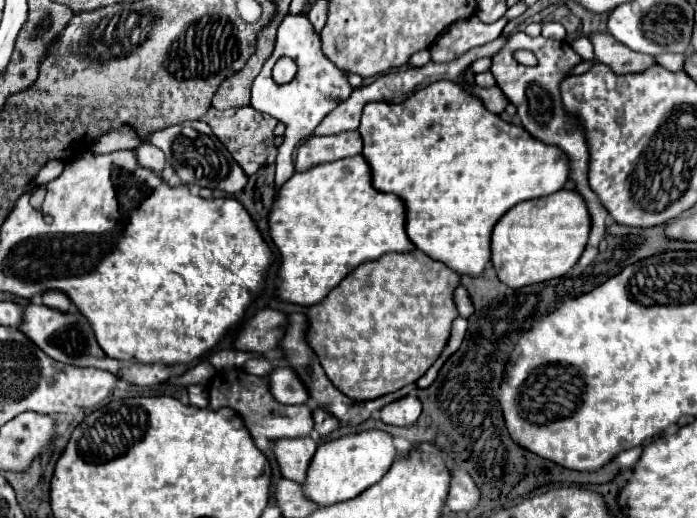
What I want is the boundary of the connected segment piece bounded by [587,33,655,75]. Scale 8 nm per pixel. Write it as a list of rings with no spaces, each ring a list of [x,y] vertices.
[[[591,33],[587,37],[593,43],[595,59],[603,65],[609,65],[617,75],[639,73],[655,65],[655,59],[651,55],[629,51],[625,45],[615,41],[609,33]]]

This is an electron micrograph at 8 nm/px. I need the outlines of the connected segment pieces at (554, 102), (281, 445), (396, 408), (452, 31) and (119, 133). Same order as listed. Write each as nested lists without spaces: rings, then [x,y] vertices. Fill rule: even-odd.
[[[523,31],[513,33],[507,43],[501,47],[499,53],[495,53],[491,57],[491,73],[497,81],[497,87],[501,87],[501,91],[505,93],[505,97],[517,105],[517,115],[521,119],[521,125],[539,141],[543,141],[545,145],[555,145],[557,149],[561,149],[567,157],[569,157],[569,181],[575,183],[575,191],[583,197],[589,215],[591,215],[591,231],[589,231],[589,241],[587,247],[579,259],[579,265],[589,265],[595,255],[597,255],[597,245],[599,241],[605,237],[605,219],[607,219],[607,211],[597,203],[597,195],[589,189],[587,183],[587,167],[589,167],[589,151],[587,151],[587,143],[583,137],[583,131],[579,127],[579,123],[575,119],[571,119],[569,115],[565,115],[563,105],[561,105],[561,95],[559,95],[559,85],[565,79],[565,75],[569,73],[569,69],[573,69],[577,63],[581,63],[581,57],[571,49],[571,45],[567,41],[555,41],[555,39],[545,39],[545,37],[529,37]],[[517,49],[529,49],[535,53],[537,57],[537,67],[525,67],[519,65],[513,59],[513,51]]]
[[[309,435],[295,437],[295,439],[285,437],[281,441],[273,441],[273,455],[277,459],[281,475],[285,479],[303,483],[315,449],[317,449],[317,443]]]
[[[407,395],[399,401],[393,401],[391,405],[379,411],[379,419],[385,425],[397,425],[397,427],[413,425],[419,419],[419,415],[421,415],[421,401],[417,401],[415,395]]]
[[[469,17],[465,21],[453,23],[447,31],[443,31],[437,41],[431,45],[431,59],[437,63],[447,63],[463,53],[467,53],[473,47],[485,45],[493,39],[497,39],[507,25],[509,19],[499,19],[491,25],[485,25],[477,21],[477,17]]]
[[[133,127],[113,129],[111,133],[101,135],[95,143],[97,145],[93,145],[93,151],[97,153],[109,153],[115,149],[134,149],[138,147],[137,131],[133,131]]]

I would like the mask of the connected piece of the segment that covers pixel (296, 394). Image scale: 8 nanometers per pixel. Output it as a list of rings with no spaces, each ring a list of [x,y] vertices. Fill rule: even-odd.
[[[277,367],[267,375],[269,391],[283,405],[301,405],[307,401],[307,391],[289,367]]]

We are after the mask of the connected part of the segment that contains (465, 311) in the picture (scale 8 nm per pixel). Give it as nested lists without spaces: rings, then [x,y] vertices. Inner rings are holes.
[[[459,287],[455,293],[457,293],[457,295],[455,295],[455,303],[457,303],[459,315],[465,317],[465,319],[469,319],[469,315],[473,315],[475,309],[473,309],[473,303],[471,303],[471,297],[469,297],[467,289],[465,289],[465,287]]]

